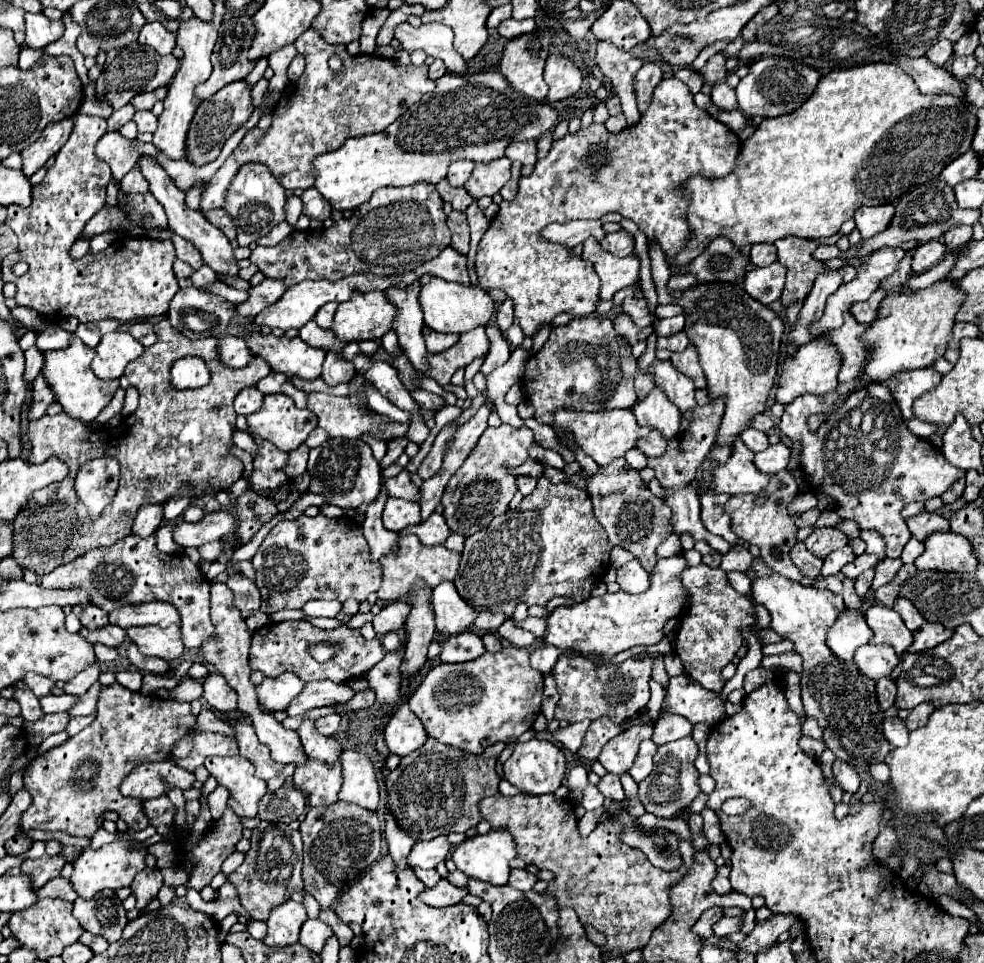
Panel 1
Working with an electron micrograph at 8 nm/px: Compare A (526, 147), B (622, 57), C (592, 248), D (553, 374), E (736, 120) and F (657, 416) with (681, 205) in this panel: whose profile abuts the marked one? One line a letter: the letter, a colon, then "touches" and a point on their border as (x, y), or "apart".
A: touches (532, 170)
B: touches (635, 123)
C: touches (595, 272)
D: touches (583, 315)
E: touches (719, 121)
F: apart

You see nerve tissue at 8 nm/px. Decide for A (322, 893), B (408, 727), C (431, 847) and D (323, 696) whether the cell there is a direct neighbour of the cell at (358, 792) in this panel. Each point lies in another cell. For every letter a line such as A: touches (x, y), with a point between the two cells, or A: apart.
A: touches (357, 805)
B: apart
C: apart
D: apart

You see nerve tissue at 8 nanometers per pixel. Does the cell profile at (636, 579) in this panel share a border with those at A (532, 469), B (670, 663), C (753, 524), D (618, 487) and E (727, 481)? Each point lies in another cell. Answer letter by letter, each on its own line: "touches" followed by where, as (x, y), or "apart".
A: apart
B: apart
C: apart
D: touches (642, 566)
E: apart

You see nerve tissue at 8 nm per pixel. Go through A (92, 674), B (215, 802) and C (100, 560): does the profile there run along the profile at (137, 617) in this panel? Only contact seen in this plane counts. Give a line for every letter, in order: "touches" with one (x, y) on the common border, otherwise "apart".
A: apart
B: apart
C: touches (150, 602)

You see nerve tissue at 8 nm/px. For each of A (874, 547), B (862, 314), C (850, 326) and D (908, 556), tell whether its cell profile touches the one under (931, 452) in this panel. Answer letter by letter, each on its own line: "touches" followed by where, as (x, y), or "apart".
A: touches (881, 538)
B: apart
C: touches (847, 381)
D: touches (904, 546)

